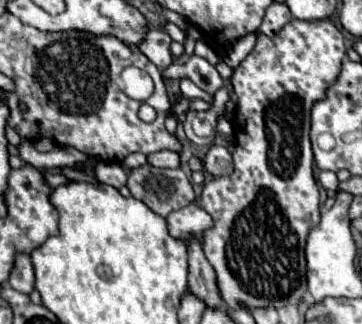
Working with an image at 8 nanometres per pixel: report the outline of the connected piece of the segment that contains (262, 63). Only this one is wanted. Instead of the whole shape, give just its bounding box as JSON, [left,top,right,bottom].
[196,20,346,308]

